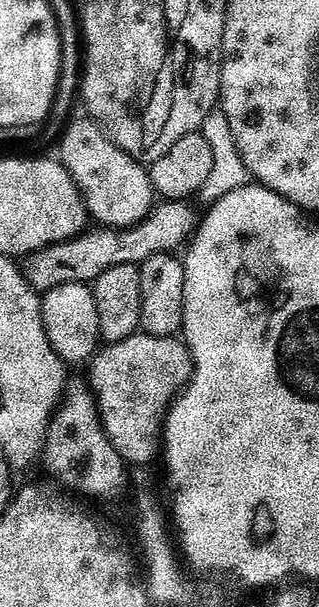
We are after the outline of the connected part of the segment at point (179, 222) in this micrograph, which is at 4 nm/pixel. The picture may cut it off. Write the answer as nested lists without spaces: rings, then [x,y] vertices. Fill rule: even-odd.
[[[166,200],[155,205],[149,216],[134,226],[94,228],[98,230],[91,229],[89,232],[79,234],[76,238],[69,238],[66,242],[28,254],[24,259],[21,272],[28,280],[30,287],[42,296],[45,296],[52,288],[60,288],[64,284],[77,282],[92,284],[97,278],[104,276],[108,268],[116,268],[120,264],[138,266],[157,254],[181,251],[193,238],[194,231],[199,225],[199,215],[194,215],[190,204]]]

